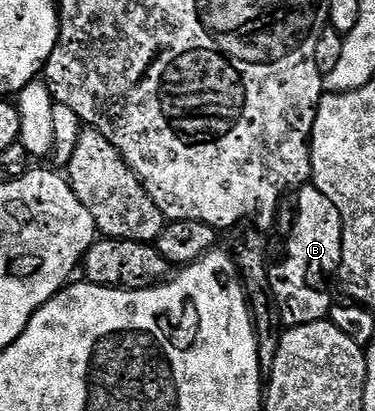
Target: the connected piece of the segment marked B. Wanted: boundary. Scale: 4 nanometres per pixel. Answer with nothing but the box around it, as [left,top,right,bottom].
[269,186,344,324]

